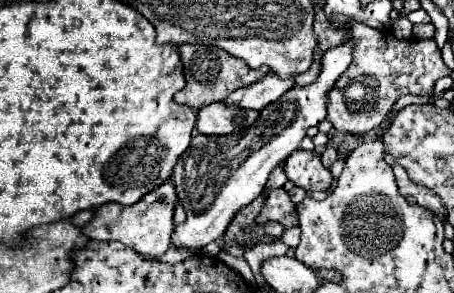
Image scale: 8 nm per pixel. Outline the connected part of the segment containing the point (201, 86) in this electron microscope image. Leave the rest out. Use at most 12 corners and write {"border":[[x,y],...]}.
{"border":[[180,45],[186,87],[174,101],[194,111],[260,81],[266,65],[210,45]]}

